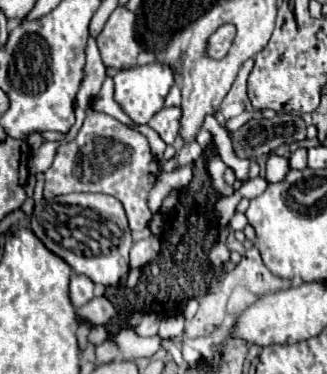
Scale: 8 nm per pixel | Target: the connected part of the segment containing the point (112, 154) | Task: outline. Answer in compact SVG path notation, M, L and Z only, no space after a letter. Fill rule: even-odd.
M88 109L84 125L80 127L76 139L58 147L54 163L46 171L44 199L74 191L108 193L124 205L130 229L140 231L146 227L146 223L152 217L146 199L150 189L154 187L158 173L160 173L160 165L152 155L148 141L142 133L128 129L124 123L120 123L110 115L94 113ZM150 165L152 165L152 179L150 179Z

